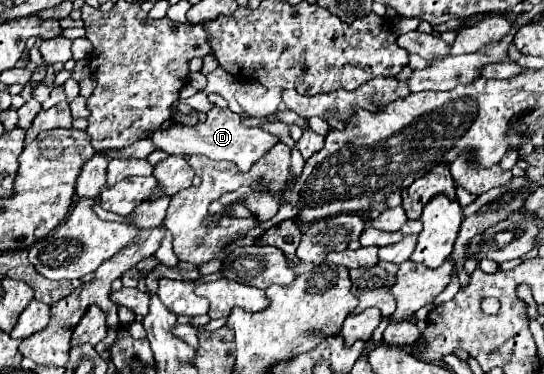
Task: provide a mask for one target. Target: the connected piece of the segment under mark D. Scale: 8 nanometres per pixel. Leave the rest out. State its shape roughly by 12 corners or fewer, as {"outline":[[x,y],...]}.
{"outline":[[230,108],[150,134],[158,150],[248,172],[280,138]]}

